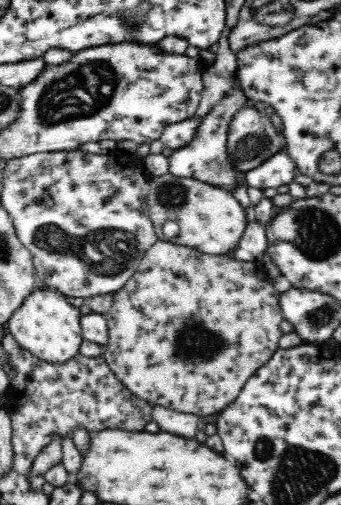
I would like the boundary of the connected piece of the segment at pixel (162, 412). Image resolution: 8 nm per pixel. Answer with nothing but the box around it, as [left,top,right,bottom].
[152,405,199,438]

